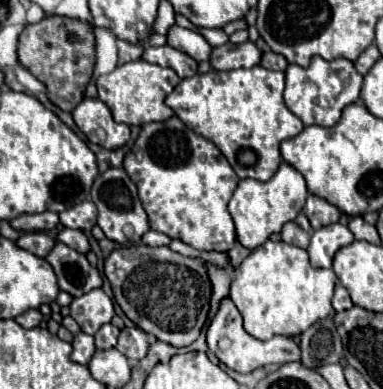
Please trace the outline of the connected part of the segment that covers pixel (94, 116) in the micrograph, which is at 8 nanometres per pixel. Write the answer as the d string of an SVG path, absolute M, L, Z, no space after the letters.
M83 99L75 111L73 111L75 125L81 129L81 133L95 145L101 145L105 149L119 149L123 147L131 133L129 125L115 123L111 117L111 111L105 103L99 99Z

